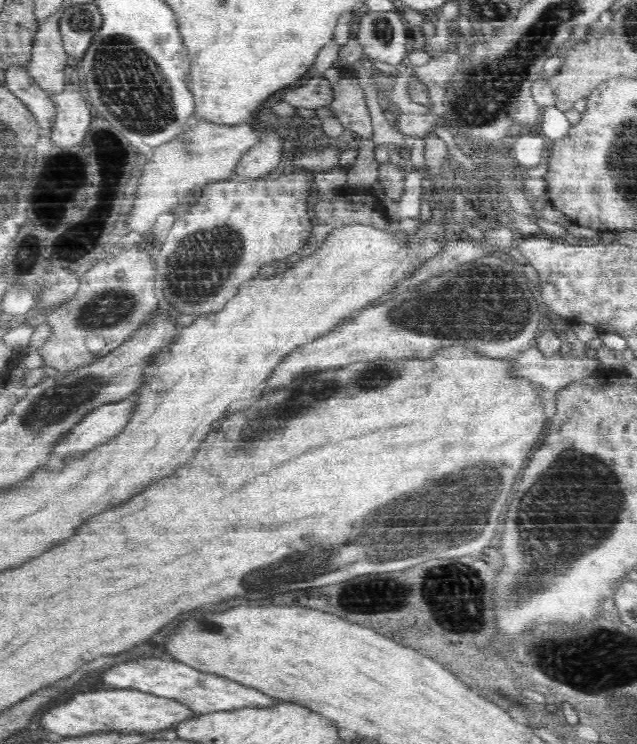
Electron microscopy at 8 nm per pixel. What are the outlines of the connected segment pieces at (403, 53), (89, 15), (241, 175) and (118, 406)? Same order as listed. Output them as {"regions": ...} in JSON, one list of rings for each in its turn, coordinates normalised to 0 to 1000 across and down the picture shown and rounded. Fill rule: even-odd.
{"regions":[[[[619,15],[571,19],[559,48],[571,60],[573,77],[623,87],[647,69],[644,34]]],[[[149,3],[119,5],[100,16],[93,34],[102,69],[111,79],[126,79],[143,63],[162,23]]],[[[418,172],[419,183],[377,214],[366,234],[370,241],[407,241],[433,228],[446,204],[444,188]]],[[[217,526],[192,538],[149,548],[122,573],[118,573],[105,590],[86,602],[85,609],[94,616],[107,610],[135,610],[149,601],[170,597],[207,566],[218,543]]]]}

